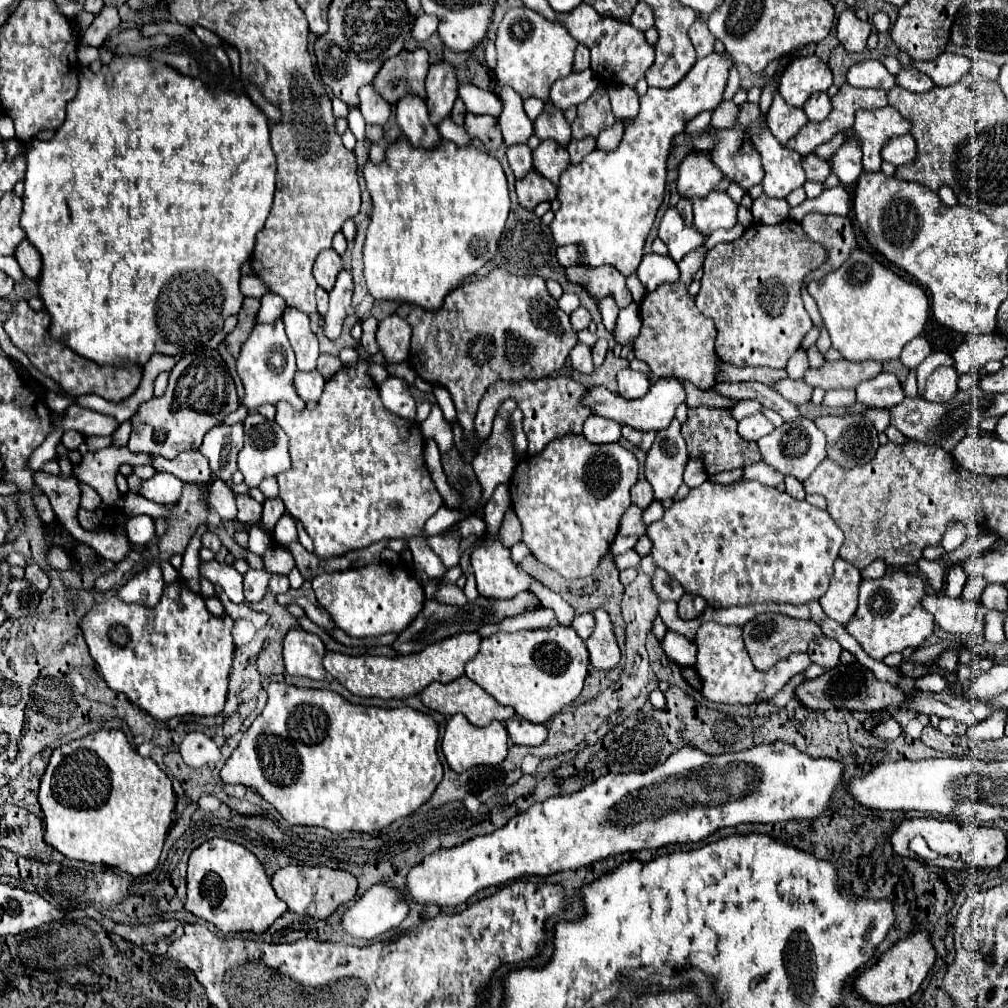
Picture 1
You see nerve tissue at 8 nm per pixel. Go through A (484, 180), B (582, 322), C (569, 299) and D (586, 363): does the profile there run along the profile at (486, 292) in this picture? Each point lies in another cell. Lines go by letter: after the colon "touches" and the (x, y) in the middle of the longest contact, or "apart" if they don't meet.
A: touches (444, 299)
B: touches (572, 325)
C: touches (561, 310)
D: touches (572, 349)

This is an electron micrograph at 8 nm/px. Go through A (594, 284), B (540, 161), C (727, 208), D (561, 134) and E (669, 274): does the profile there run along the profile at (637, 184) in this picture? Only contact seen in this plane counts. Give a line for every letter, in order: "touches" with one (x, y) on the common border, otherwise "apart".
A: touches (604, 265)
B: touches (561, 174)
C: apart
D: apart
E: touches (639, 264)

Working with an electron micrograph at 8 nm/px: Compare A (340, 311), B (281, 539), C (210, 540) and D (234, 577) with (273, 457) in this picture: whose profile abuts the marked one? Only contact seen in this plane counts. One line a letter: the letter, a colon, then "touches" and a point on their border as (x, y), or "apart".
A: apart
B: apart
C: apart
D: apart

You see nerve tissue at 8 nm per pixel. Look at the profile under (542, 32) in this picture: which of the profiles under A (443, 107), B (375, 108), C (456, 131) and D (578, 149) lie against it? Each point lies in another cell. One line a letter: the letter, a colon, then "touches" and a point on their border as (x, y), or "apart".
A: apart
B: apart
C: apart
D: apart

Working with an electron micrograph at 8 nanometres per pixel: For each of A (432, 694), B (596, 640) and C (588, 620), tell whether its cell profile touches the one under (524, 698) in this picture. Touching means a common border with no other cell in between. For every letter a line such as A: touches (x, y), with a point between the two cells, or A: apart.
A: touches (490, 694)
B: touches (588, 654)
C: touches (577, 634)

